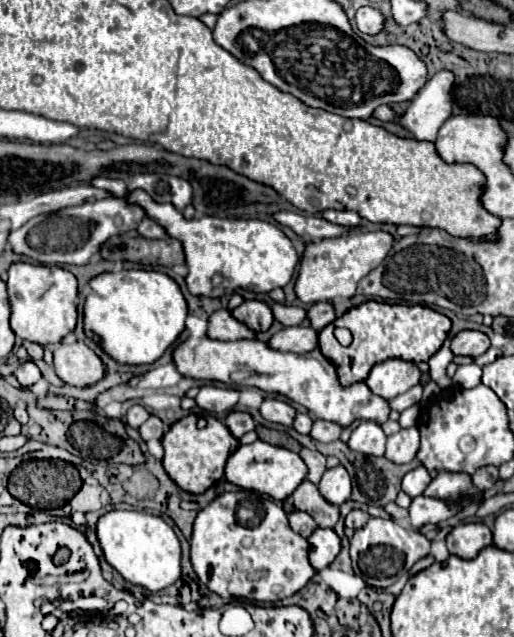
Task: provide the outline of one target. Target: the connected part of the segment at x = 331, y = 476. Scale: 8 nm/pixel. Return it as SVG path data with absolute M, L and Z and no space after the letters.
M337 465L333 469L327 469L319 481L319 491L333 505L345 503L351 495L351 477L345 467Z

